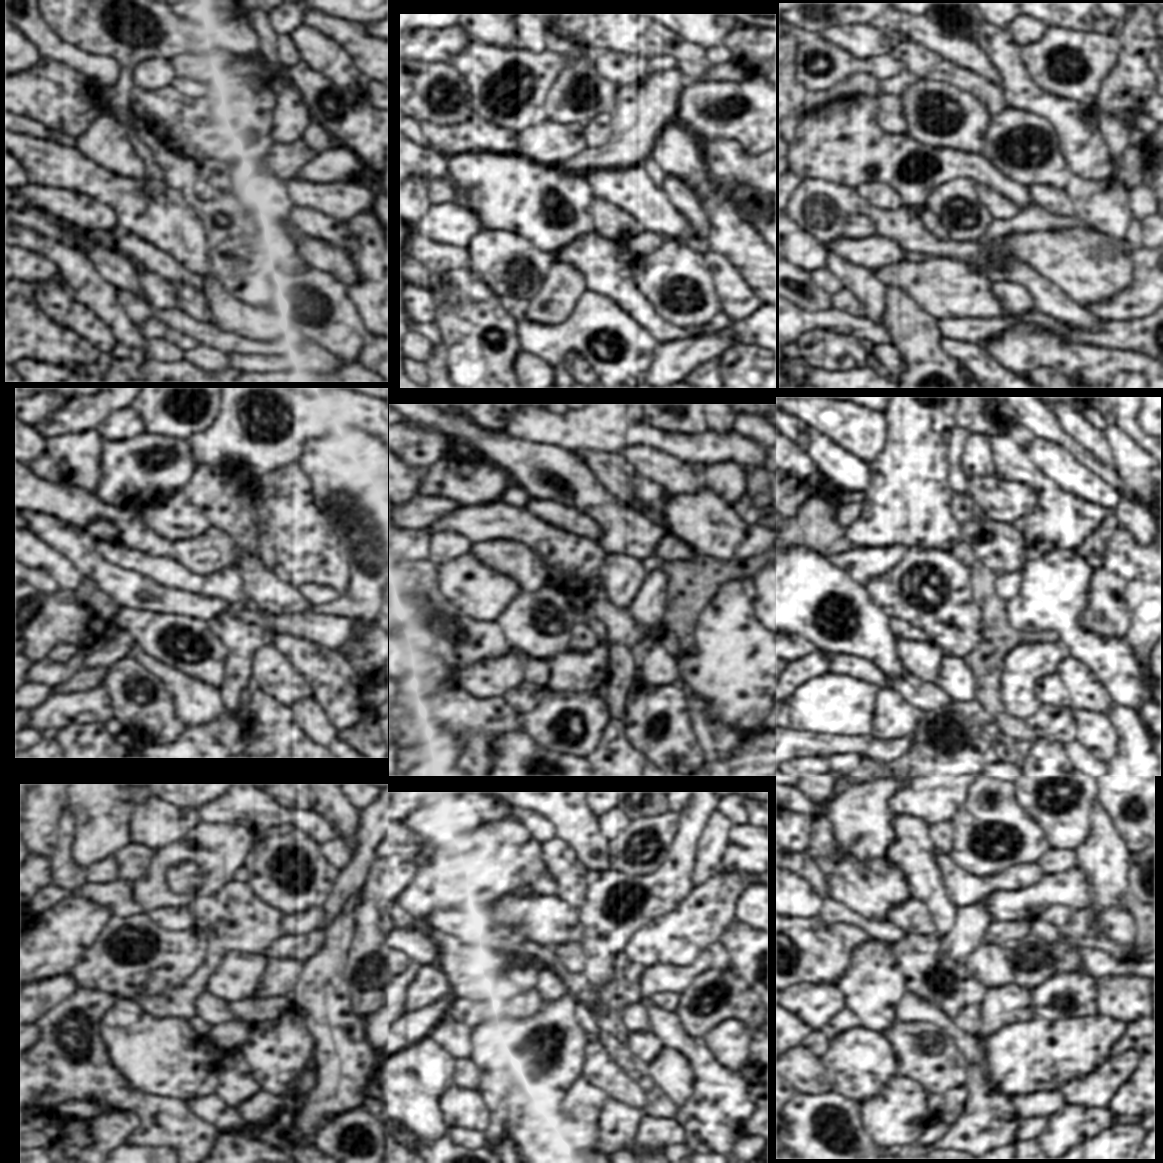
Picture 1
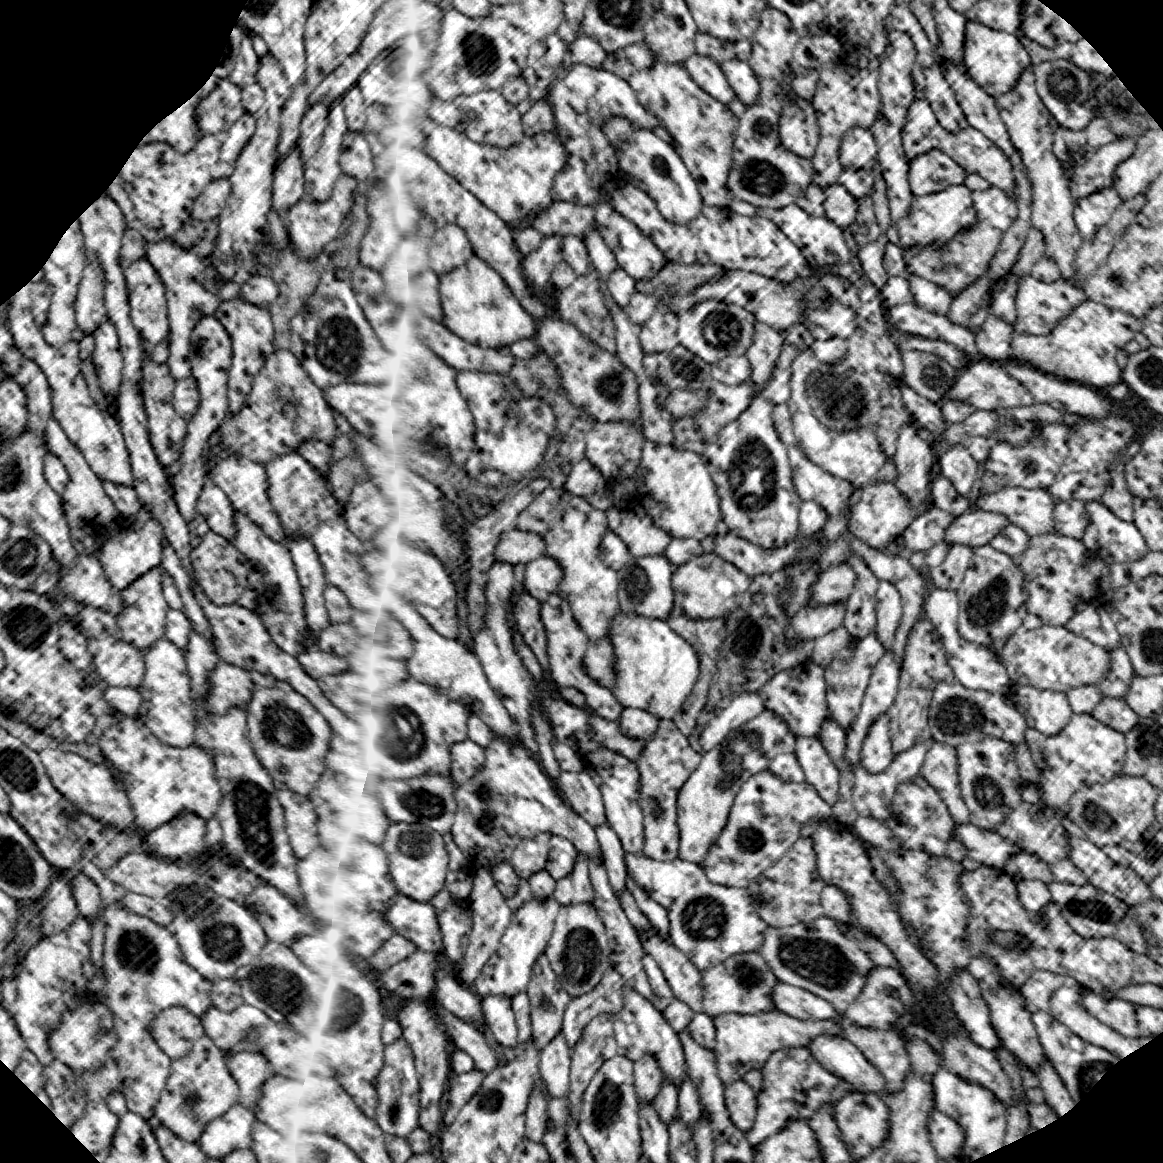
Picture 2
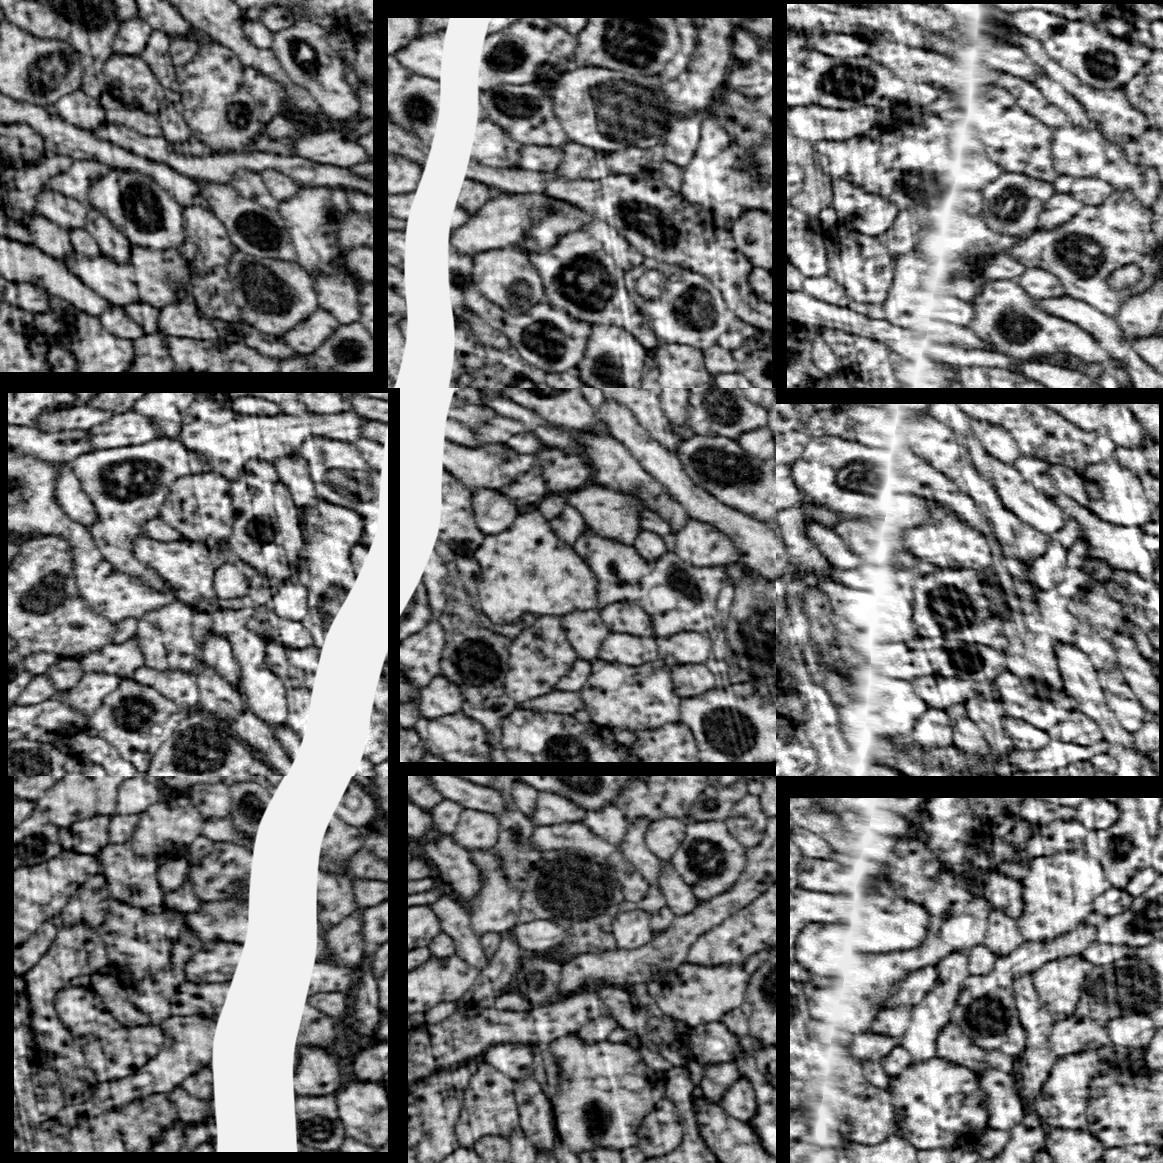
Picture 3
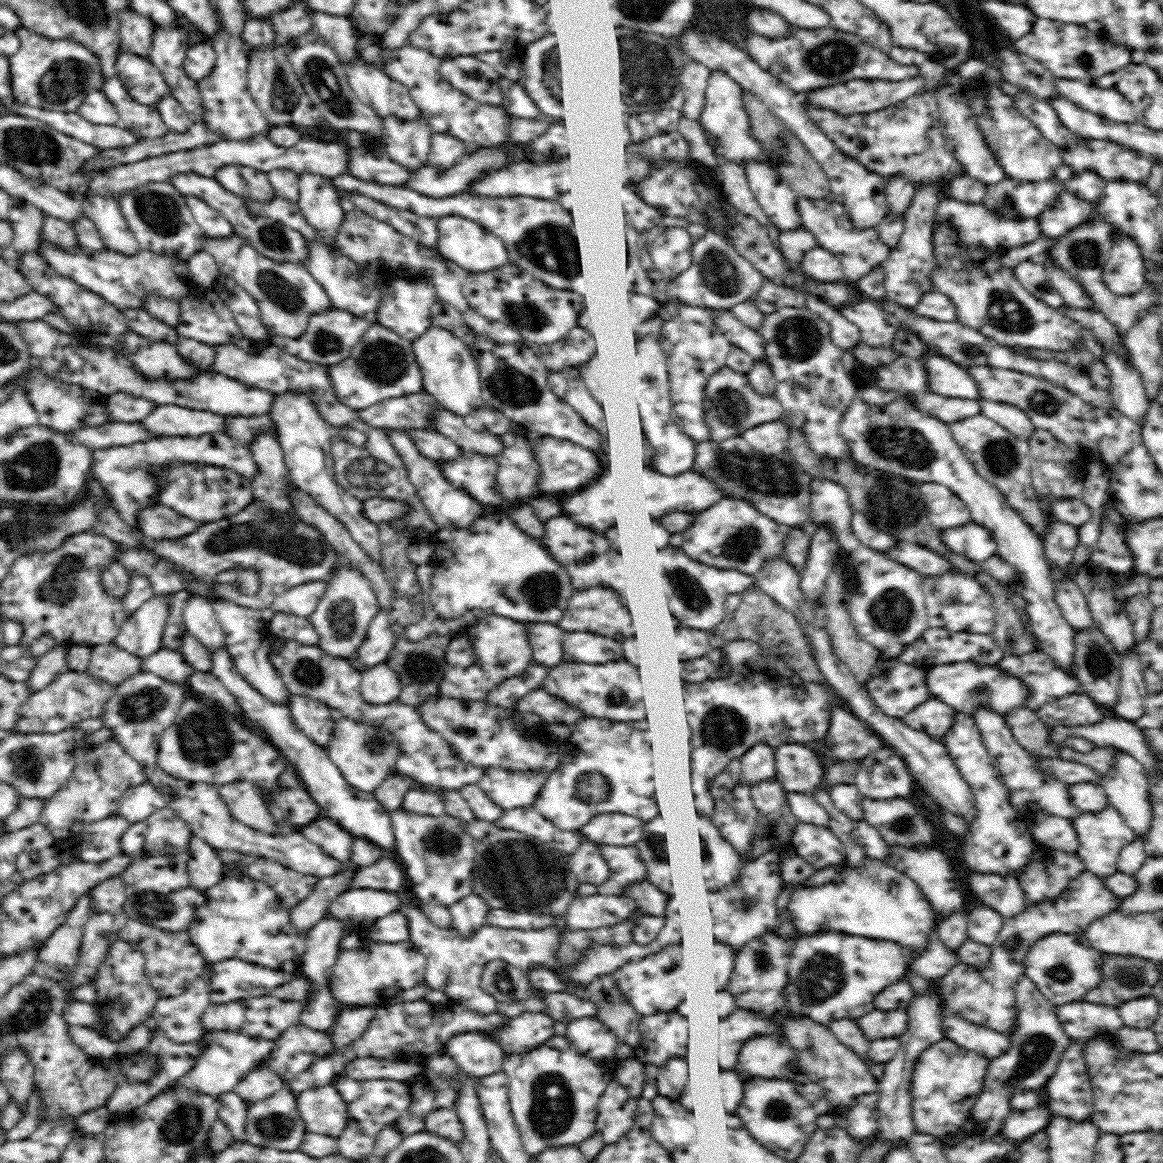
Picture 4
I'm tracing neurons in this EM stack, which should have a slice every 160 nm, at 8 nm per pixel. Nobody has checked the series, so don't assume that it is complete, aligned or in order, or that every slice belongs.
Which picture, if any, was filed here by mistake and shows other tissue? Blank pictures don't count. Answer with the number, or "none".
none

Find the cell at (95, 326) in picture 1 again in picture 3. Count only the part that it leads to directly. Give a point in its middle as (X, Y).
(22, 294)

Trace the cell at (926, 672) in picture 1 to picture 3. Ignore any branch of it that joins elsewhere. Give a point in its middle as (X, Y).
(989, 716)

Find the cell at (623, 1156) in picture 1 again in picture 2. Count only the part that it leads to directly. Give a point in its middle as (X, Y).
(938, 94)

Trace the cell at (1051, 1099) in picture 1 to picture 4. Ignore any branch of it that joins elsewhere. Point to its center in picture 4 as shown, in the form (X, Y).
(1072, 1145)

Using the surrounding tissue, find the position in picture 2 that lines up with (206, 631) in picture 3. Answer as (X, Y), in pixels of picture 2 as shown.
(864, 801)

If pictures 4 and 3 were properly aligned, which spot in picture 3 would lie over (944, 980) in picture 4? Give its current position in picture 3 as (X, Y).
(954, 998)

